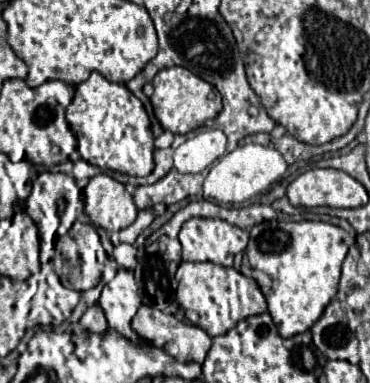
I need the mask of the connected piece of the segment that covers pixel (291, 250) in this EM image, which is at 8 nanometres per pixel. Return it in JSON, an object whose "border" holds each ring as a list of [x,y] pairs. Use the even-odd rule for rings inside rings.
{"border":[[[266,221],[250,229],[250,241],[236,267],[252,277],[266,297],[268,313],[282,337],[308,331],[336,295],[342,261],[354,239],[340,227],[322,221]]]}

